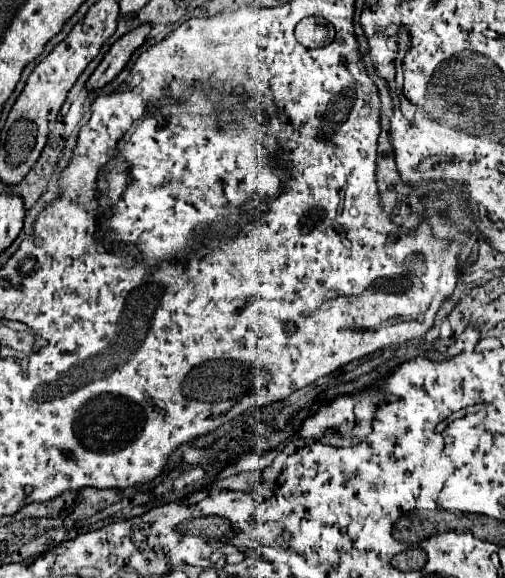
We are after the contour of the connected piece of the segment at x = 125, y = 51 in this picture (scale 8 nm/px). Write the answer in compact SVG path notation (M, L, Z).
M141 26L141 28L135 28L135 30L127 32L125 36L121 36L111 46L111 50L105 54L105 58L101 60L97 70L91 74L91 78L87 82L87 90L101 88L107 82L111 82L125 68L125 64L129 62L131 54L147 40L149 32L151 32L151 26Z

